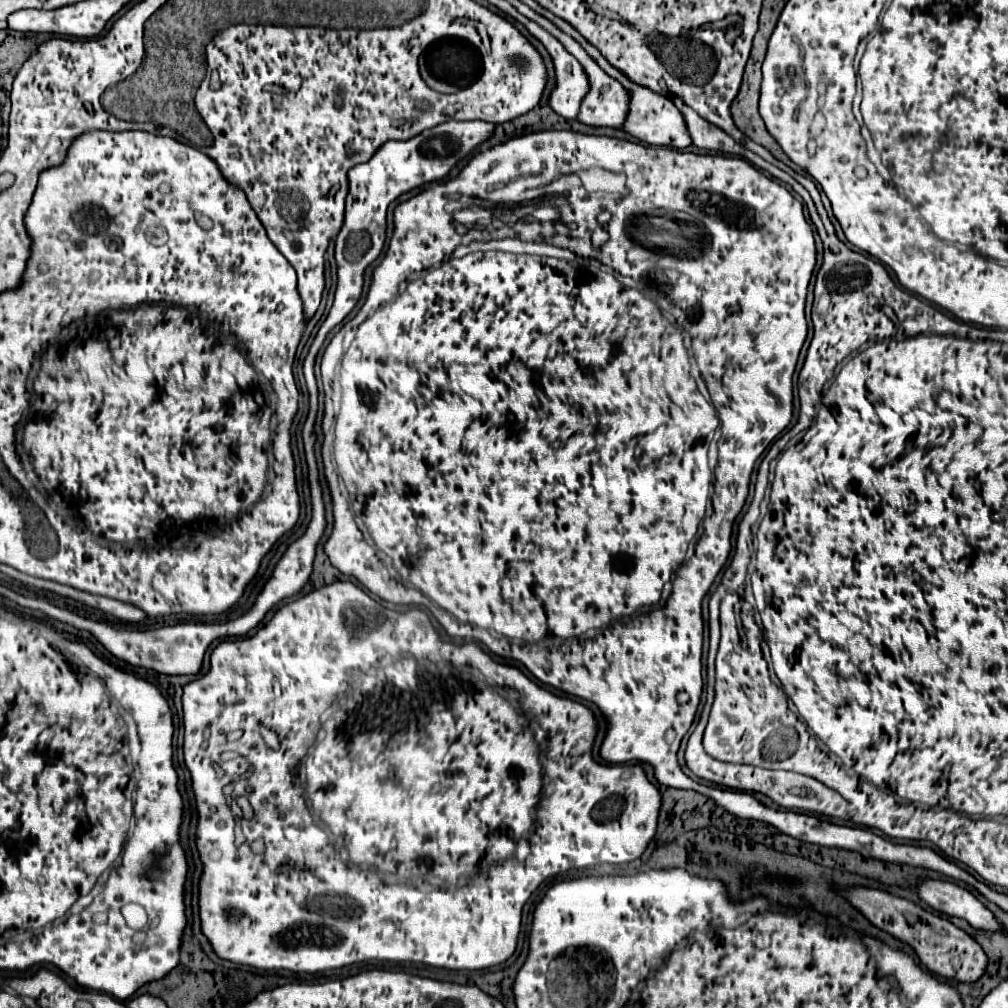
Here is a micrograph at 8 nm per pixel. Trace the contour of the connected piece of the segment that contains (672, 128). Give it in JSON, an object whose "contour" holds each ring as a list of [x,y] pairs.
{"contour":[[[632,81],[632,85],[624,85],[630,95],[630,115],[626,117],[624,123],[624,131],[628,131],[630,135],[634,135],[636,139],[650,143],[650,145],[662,145],[662,147],[674,147],[674,149],[686,149],[692,145],[688,127],[684,123],[682,113],[676,109],[676,105],[672,105],[670,99],[666,99],[664,95],[658,95],[654,91],[650,91],[648,87],[642,87],[638,83]]]}

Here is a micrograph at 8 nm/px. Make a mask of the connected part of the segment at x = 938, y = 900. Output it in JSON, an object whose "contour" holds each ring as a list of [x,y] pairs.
{"contour":[[[928,879],[918,885],[918,895],[932,909],[950,917],[960,917],[968,921],[974,929],[982,929],[990,933],[1006,931],[1004,925],[992,915],[992,911],[980,899],[976,899],[968,889],[956,883]]]}

